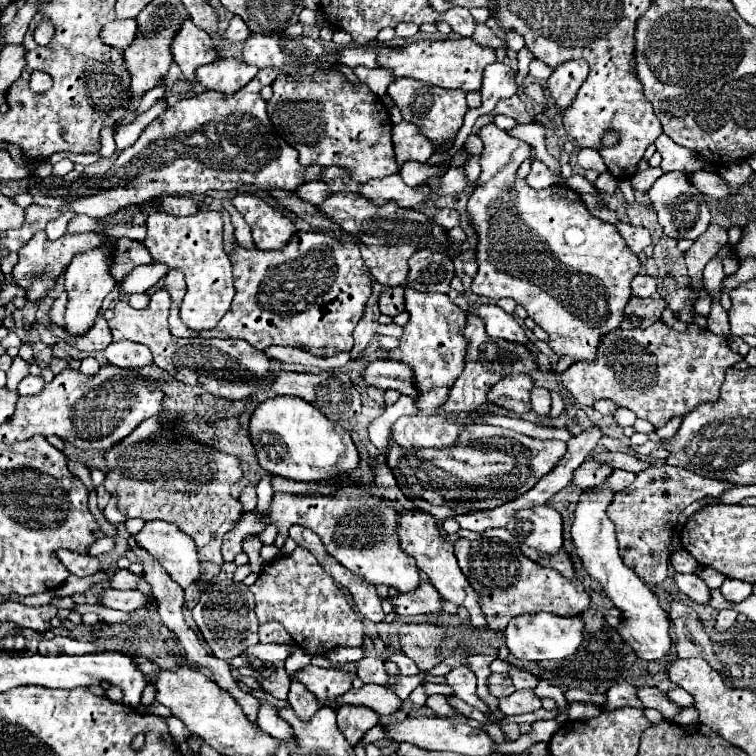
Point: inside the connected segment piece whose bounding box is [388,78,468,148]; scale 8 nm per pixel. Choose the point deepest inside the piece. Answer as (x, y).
(439, 113)

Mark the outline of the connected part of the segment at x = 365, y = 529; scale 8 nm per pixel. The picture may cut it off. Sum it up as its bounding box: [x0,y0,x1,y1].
[222,486,420,592]

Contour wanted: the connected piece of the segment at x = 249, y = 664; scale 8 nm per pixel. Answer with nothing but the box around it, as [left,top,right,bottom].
[230,644,290,700]

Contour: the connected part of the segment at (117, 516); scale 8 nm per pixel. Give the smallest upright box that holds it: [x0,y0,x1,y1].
[104,498,126,524]

